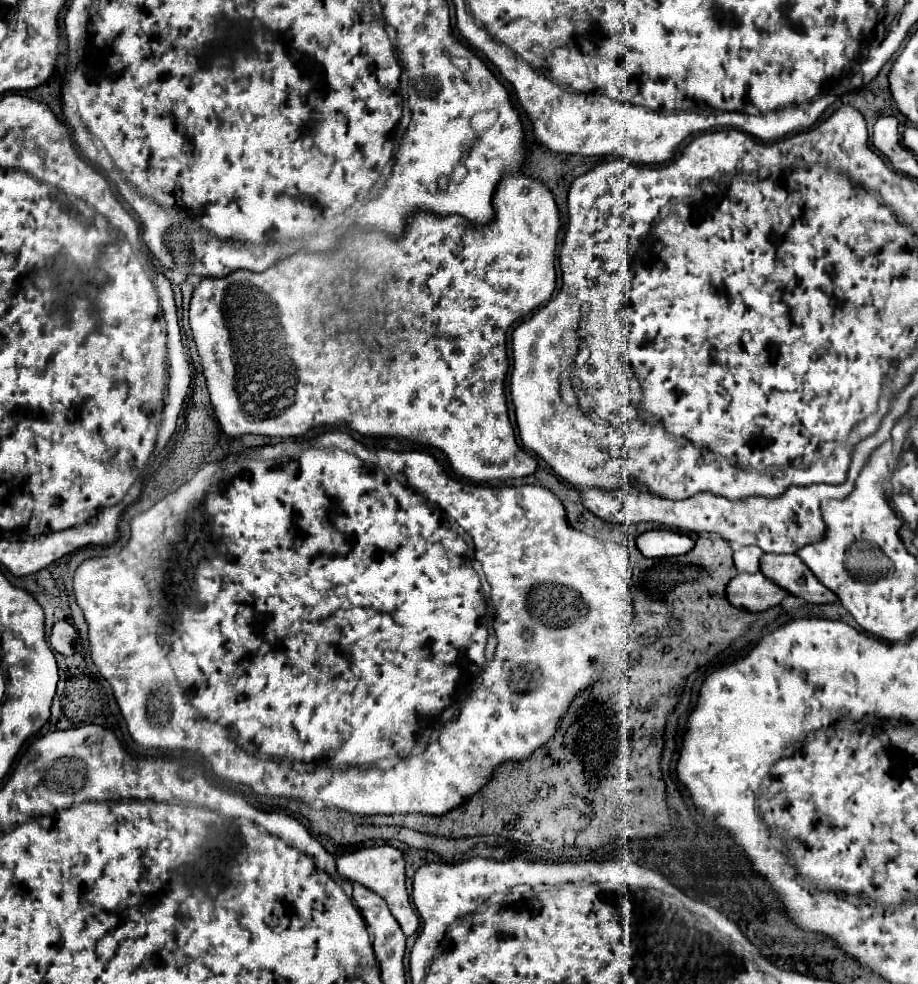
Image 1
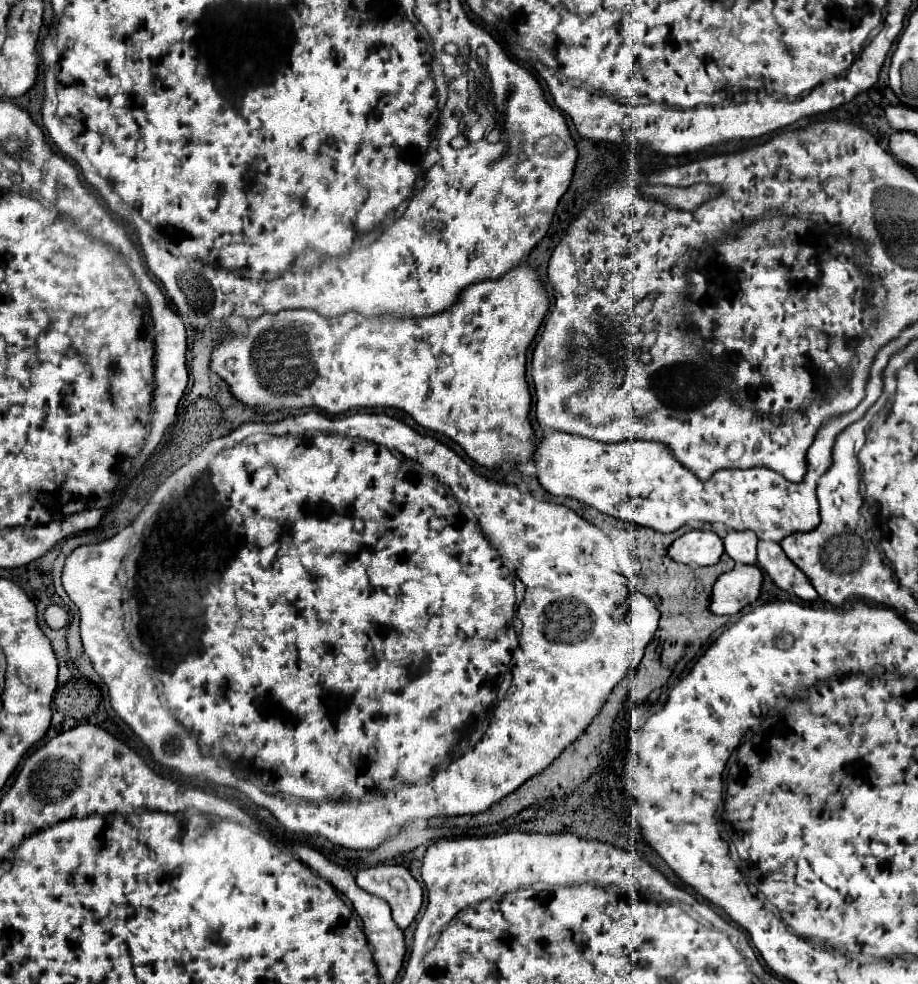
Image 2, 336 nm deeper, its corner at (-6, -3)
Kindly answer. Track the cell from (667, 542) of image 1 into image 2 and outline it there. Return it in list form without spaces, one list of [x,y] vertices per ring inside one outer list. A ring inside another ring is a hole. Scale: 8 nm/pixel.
[[[692,530],[682,534],[668,550],[672,560],[690,566],[712,566],[720,560],[722,552],[722,540],[714,532],[706,530]]]

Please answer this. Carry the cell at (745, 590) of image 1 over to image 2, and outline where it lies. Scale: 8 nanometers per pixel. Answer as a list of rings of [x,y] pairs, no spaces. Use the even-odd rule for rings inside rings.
[[[738,564],[734,570],[724,572],[710,596],[710,612],[718,616],[732,616],[740,612],[744,606],[752,604],[762,586],[762,574],[756,566]]]

